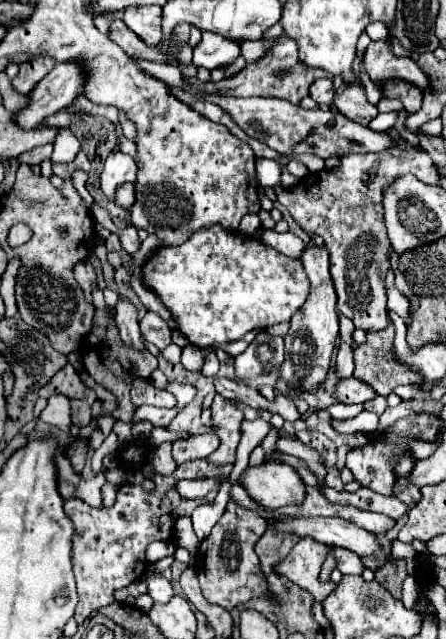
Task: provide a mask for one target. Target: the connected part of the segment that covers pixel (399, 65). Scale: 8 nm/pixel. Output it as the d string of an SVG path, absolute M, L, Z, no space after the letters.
M386 39L372 41L368 45L364 55L364 67L376 85L382 83L382 79L410 79L410 83L418 83L418 87L422 89L428 87L428 79L418 63L410 57L396 57L390 51Z

